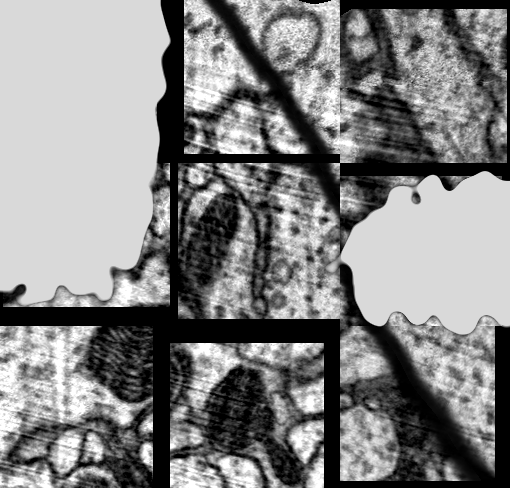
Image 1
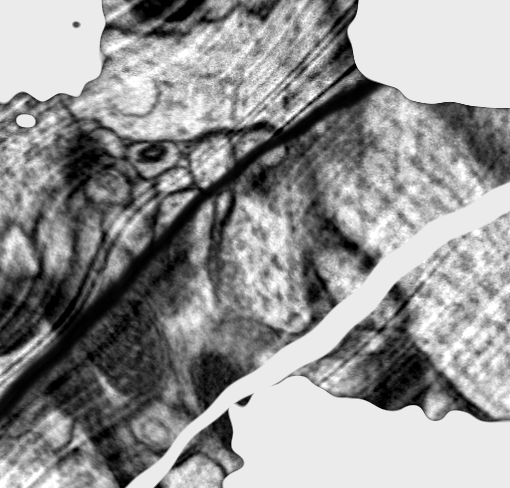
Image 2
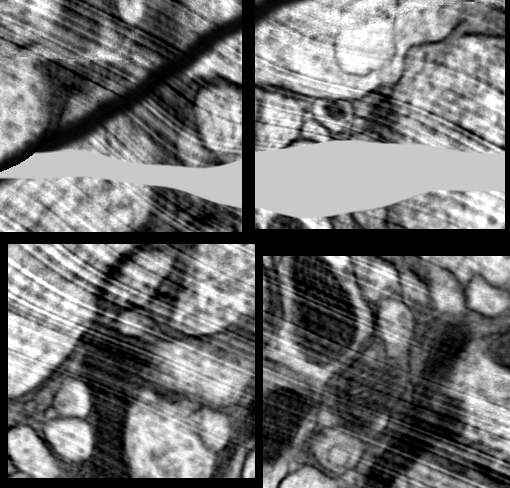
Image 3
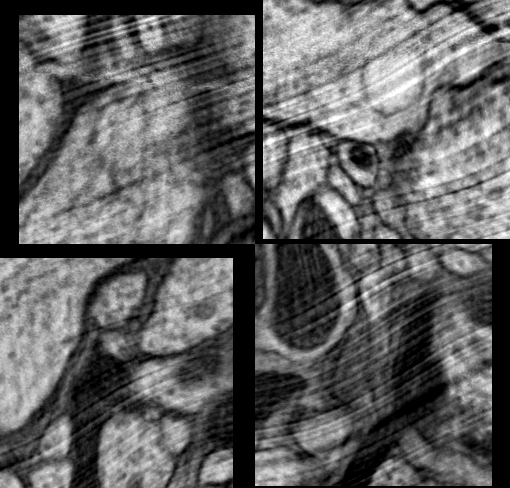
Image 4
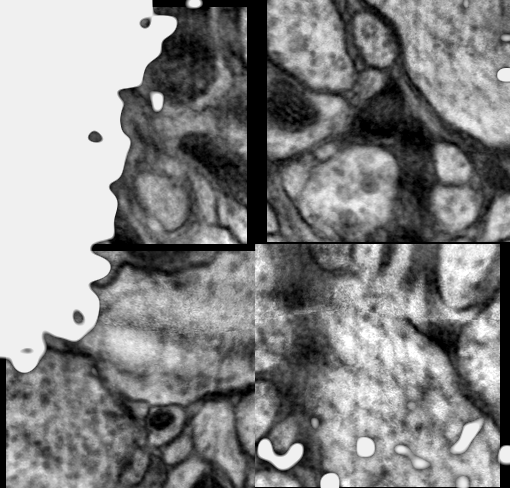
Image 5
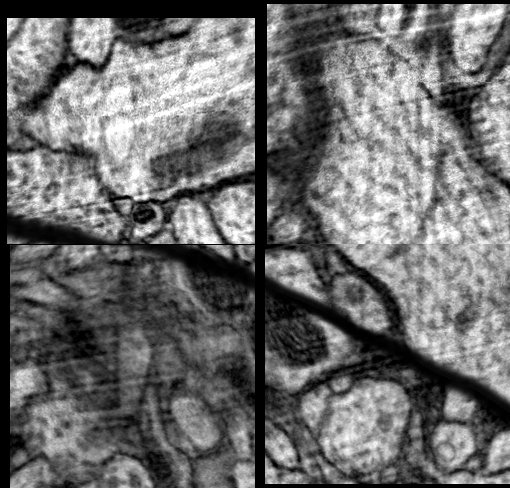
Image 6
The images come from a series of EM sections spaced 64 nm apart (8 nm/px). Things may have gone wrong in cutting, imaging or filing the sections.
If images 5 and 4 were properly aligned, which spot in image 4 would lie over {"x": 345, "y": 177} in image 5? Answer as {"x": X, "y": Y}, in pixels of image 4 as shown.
{"x": 136, "y": 440}

